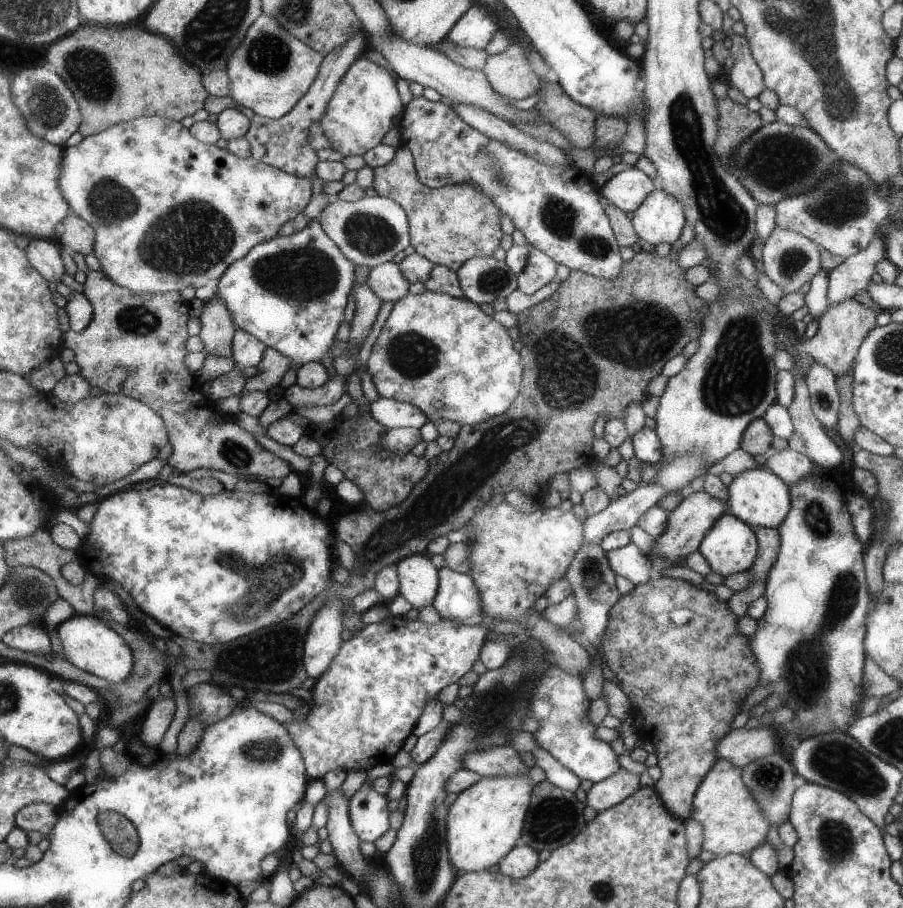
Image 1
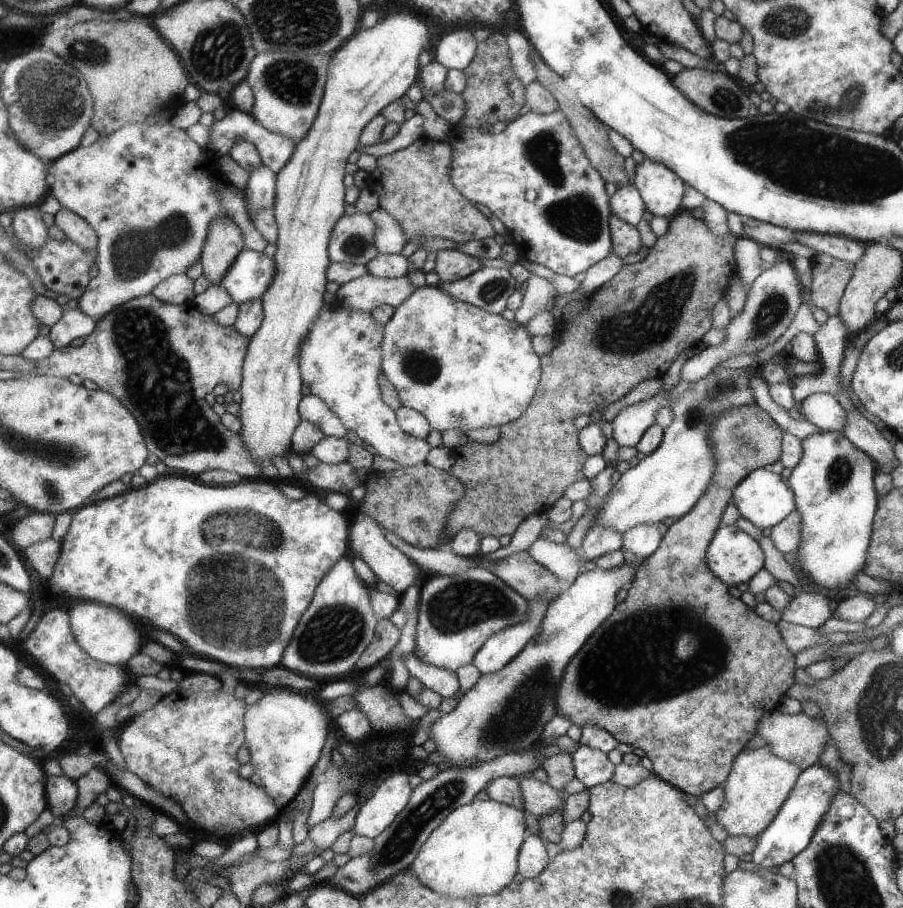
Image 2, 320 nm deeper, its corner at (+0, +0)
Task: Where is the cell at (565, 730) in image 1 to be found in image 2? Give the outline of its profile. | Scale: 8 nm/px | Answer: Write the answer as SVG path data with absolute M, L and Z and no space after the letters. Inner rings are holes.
M580 745L572 757L574 777L587 789L609 781L614 773L615 766L604 752Z

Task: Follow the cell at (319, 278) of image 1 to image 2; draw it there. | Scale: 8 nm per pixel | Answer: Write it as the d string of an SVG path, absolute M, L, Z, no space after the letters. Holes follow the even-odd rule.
M243 249L243 252L231 263L229 270L225 273L223 280L220 282L234 298L234 302L241 304L248 300L259 298L267 292L271 286L277 272L276 259L269 258L263 252L257 252L253 249Z

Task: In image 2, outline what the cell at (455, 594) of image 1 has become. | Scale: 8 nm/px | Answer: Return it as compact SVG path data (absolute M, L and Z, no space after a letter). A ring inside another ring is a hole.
M471 569L455 576L429 575L422 586L415 654L428 665L458 672L474 662L476 654L495 633L520 623L528 616L529 600L521 596L509 583L487 569Z

